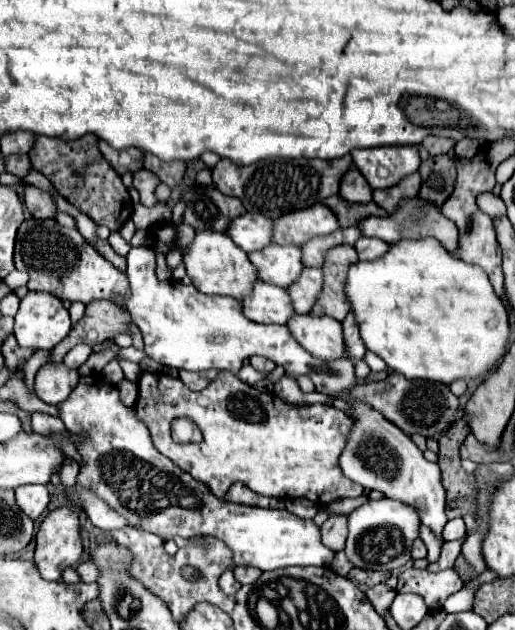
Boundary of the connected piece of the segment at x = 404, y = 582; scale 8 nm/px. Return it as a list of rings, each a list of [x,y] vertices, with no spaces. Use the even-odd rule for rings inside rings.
[[[409,567],[399,575],[399,583],[397,583],[399,593],[421,595],[431,611],[443,609],[445,599],[457,593],[461,587],[463,587],[463,581],[459,581],[459,575],[453,569],[431,573],[427,569]]]

